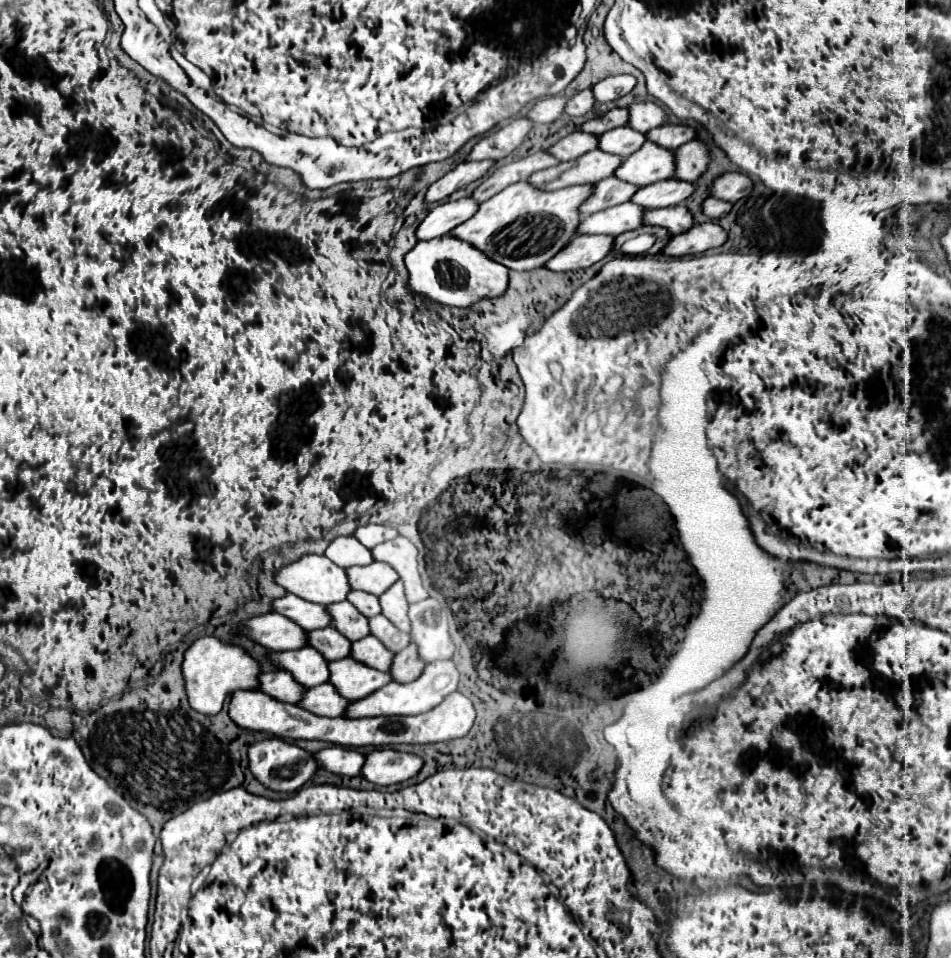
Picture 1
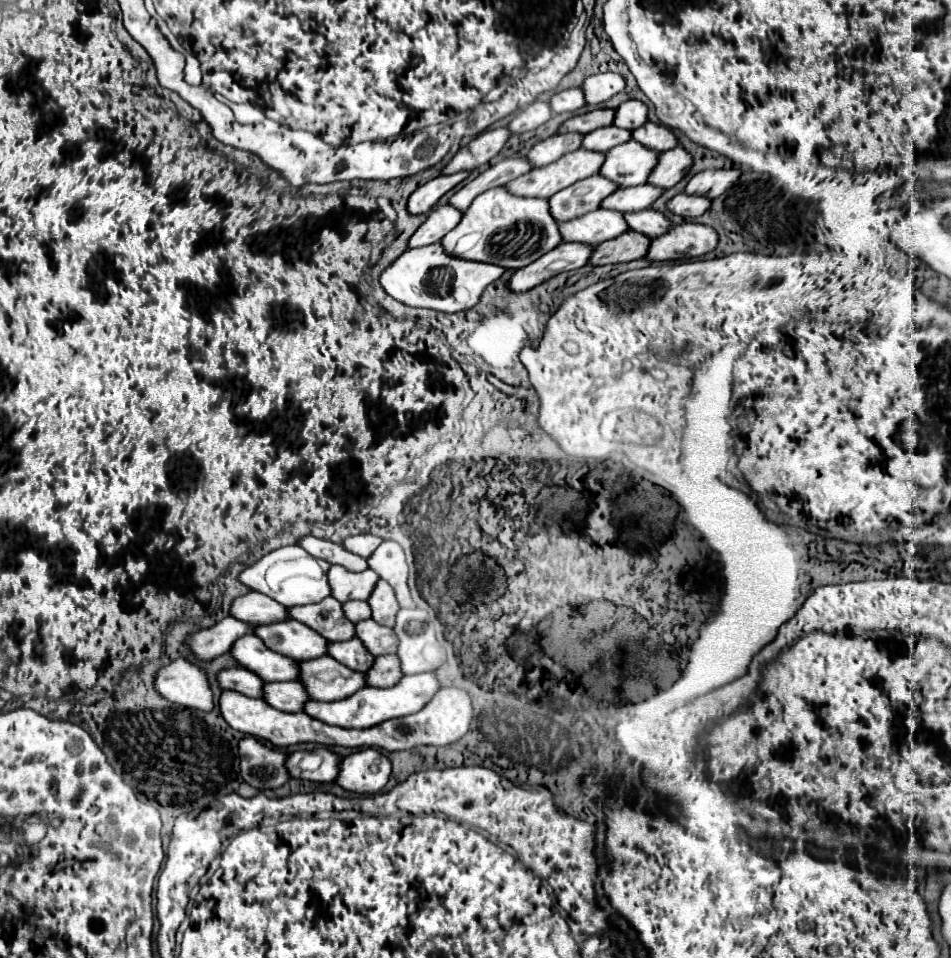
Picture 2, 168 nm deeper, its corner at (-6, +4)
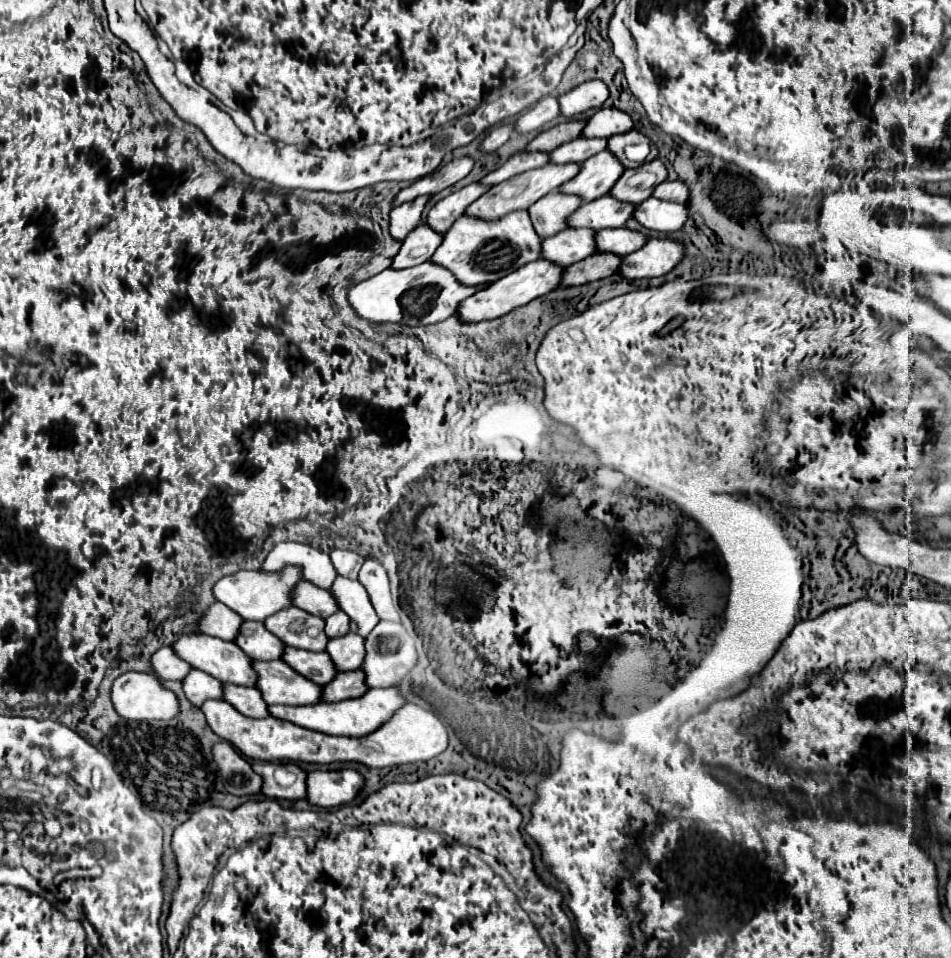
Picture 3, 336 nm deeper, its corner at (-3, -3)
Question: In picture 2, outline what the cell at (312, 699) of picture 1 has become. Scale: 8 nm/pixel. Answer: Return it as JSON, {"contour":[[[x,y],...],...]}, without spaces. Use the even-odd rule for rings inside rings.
{"contour":[[[272,682],[264,686],[264,698],[268,704],[272,704],[278,710],[284,712],[304,712],[304,706],[310,702],[310,694],[306,688],[302,688],[302,682]]]}

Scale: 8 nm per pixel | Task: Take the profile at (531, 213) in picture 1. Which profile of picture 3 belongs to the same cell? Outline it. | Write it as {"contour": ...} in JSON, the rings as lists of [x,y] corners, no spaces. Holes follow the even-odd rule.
{"contour":[[[513,211],[513,213],[509,213],[497,221],[481,221],[481,219],[461,215],[451,225],[451,229],[443,235],[443,243],[433,253],[431,261],[435,265],[449,269],[455,275],[455,279],[463,285],[483,285],[483,283],[493,283],[493,281],[505,277],[509,271],[515,271],[515,269],[527,265],[529,261],[537,261],[539,255],[541,255],[541,237],[533,231],[529,213],[527,211]]]}

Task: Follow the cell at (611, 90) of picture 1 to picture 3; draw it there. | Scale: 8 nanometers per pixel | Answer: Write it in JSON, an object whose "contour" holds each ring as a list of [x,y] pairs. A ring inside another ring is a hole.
{"contour":[[[587,81],[559,97],[559,111],[563,117],[571,119],[573,115],[585,113],[587,109],[603,107],[607,97],[609,97],[609,91],[603,81]]]}

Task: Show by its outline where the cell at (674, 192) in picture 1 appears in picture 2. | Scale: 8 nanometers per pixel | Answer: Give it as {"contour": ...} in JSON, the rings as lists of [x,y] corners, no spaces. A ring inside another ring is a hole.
{"contour":[[[650,184],[620,188],[602,202],[602,208],[610,208],[618,212],[638,212],[642,208],[650,208],[656,202],[656,198],[660,198],[662,194],[664,188],[654,188]]]}

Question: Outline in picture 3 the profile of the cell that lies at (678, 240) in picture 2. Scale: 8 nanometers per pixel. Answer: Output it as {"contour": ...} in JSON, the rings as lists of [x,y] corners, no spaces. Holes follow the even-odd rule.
{"contour":[[[649,239],[639,251],[629,253],[621,259],[619,275],[625,279],[661,277],[671,271],[683,257],[683,247],[677,241]]]}

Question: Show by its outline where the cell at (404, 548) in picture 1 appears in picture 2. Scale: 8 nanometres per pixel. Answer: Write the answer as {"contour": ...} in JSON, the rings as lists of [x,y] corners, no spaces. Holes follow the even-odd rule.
{"contour":[[[384,540],[368,558],[368,564],[374,572],[380,574],[382,580],[388,580],[394,586],[396,598],[402,608],[416,606],[408,588],[408,564],[406,564],[404,548],[398,542]]]}

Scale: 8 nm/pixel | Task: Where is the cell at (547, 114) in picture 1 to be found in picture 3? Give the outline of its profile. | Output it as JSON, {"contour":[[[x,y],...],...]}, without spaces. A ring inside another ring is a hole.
{"contour":[[[511,123],[499,125],[499,127],[491,129],[489,135],[479,143],[479,149],[481,149],[483,153],[493,153],[493,151],[497,151],[511,135],[513,135],[513,125],[511,125]]]}

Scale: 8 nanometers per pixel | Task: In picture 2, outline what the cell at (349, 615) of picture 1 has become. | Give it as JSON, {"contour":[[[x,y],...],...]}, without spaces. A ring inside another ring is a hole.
{"contour":[[[328,596],[318,604],[290,608],[290,618],[308,624],[330,642],[344,642],[354,638],[354,622],[346,620],[342,602]]]}

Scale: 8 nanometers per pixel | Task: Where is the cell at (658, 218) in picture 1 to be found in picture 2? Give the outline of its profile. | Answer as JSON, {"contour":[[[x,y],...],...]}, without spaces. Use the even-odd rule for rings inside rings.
{"contour":[[[654,208],[640,210],[640,212],[630,212],[630,214],[626,214],[626,222],[628,222],[630,230],[642,232],[642,234],[652,236],[652,238],[658,238],[658,236],[666,234],[674,226],[664,212],[658,212]]]}

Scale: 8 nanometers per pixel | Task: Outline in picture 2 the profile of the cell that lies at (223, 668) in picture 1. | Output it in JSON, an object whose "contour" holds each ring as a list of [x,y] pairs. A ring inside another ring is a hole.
{"contour":[[[188,656],[174,660],[156,676],[156,690],[170,702],[202,712],[214,710],[214,696],[208,672]]]}

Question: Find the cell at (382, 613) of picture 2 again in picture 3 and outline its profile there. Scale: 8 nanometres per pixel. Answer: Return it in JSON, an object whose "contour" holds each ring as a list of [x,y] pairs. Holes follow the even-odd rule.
{"contour":[[[337,577],[331,585],[331,595],[335,595],[339,609],[349,615],[353,633],[365,637],[379,623],[379,617],[371,607],[369,595],[359,581]]]}

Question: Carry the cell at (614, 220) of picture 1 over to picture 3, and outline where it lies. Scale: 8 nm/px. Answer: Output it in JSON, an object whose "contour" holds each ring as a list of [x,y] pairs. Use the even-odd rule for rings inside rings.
{"contour":[[[563,229],[561,233],[543,239],[543,259],[559,267],[569,267],[595,253],[595,231],[591,229]]]}

